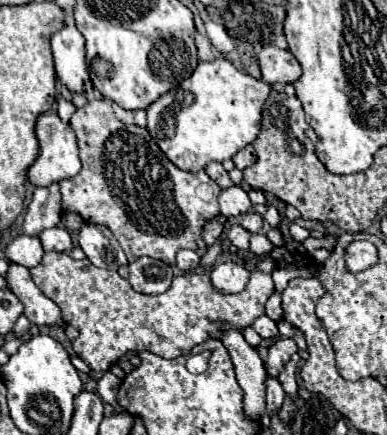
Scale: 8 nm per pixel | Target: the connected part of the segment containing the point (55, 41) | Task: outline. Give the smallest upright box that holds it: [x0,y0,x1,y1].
[50,22,92,92]

